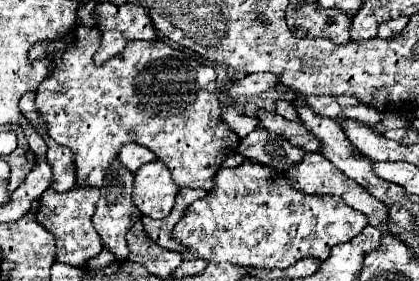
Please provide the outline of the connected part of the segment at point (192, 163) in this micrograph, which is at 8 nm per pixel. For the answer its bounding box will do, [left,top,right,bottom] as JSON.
[30,25,240,191]

